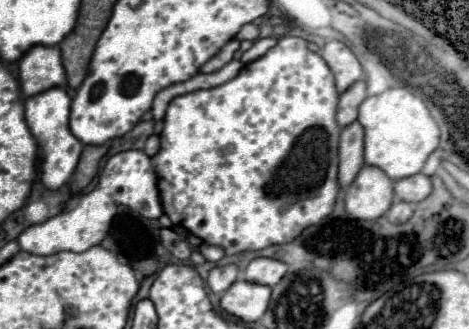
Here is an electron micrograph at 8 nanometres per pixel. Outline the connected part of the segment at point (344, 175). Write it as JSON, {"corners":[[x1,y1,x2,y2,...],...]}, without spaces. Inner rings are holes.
{"corners":[[352,122,342,128,338,148,340,186,346,188,364,166,364,128,360,122]]}

